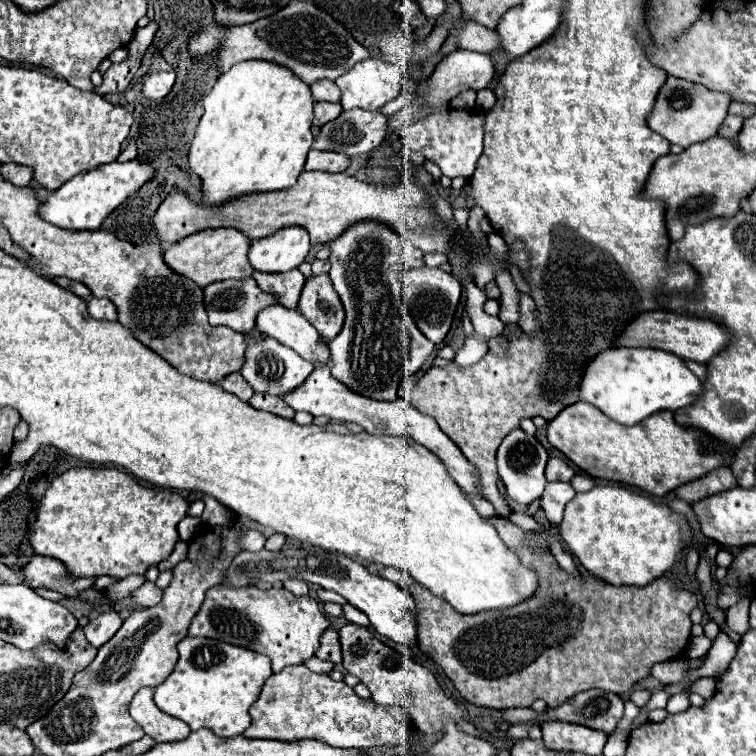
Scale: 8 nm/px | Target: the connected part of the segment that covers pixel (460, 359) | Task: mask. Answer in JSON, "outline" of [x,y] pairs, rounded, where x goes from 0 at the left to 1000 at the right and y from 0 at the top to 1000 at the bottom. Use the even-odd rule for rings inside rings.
{"outline":[[[628,439],[620,442],[612,452],[612,458],[604,463],[604,471],[602,471],[602,479],[607,484],[623,484],[628,479],[634,479],[642,468],[644,468],[644,450],[634,447]]]}

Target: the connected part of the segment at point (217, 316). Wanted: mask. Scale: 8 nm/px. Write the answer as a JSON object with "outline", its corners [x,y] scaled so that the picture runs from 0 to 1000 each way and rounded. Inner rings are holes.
{"outline":[[[324,368],[324,370],[295,370],[295,373],[282,373],[271,381],[271,407],[276,415],[276,426],[282,431],[298,429],[303,434],[311,434],[313,439],[329,439],[337,434],[337,423],[340,415],[353,407],[353,405],[364,405],[369,402],[369,394],[348,386],[340,373],[335,368]]]}

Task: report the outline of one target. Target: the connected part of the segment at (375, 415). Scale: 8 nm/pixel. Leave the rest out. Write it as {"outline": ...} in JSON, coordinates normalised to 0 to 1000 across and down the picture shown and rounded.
{"outline":[[[427,484],[427,487],[417,487],[411,492],[411,497],[398,511],[374,521],[374,529],[388,542],[401,542],[401,545],[409,545],[414,550],[433,550],[438,556],[451,556],[451,558],[472,558],[488,574],[517,574],[517,577],[546,579],[552,587],[562,590],[565,595],[570,595],[575,603],[581,603],[589,611],[591,624],[610,643],[610,648],[615,648],[623,656],[639,659],[639,653],[634,651],[634,640],[631,640],[634,638],[634,622],[612,603],[612,598],[594,582],[594,577],[589,577],[583,571],[583,566],[578,563],[578,558],[570,550],[557,548],[536,526],[528,526],[522,532],[501,532],[501,529],[475,524],[475,521],[464,519],[456,508],[443,503],[438,497],[435,484]]]}

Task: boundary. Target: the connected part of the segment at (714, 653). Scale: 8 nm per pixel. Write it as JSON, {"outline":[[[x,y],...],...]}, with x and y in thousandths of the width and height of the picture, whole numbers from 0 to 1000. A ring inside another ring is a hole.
{"outline":[[[951,836],[933,876],[930,876],[930,881],[913,886],[911,897],[919,901],[927,896],[946,897],[946,894],[951,894],[954,889],[959,889],[964,884],[972,862],[975,862],[972,849],[959,836]]]}

